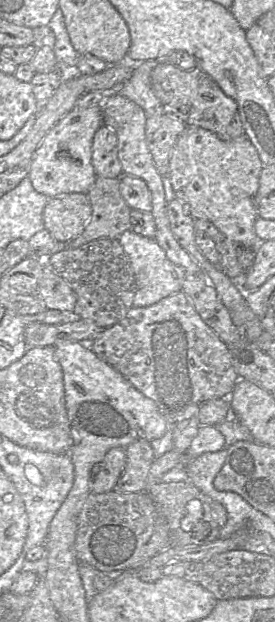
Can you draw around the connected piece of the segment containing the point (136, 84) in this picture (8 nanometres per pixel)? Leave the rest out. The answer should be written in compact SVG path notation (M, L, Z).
M146 60L135 65L133 73L117 93L140 106L147 118L162 106L151 87L151 72L163 60Z

